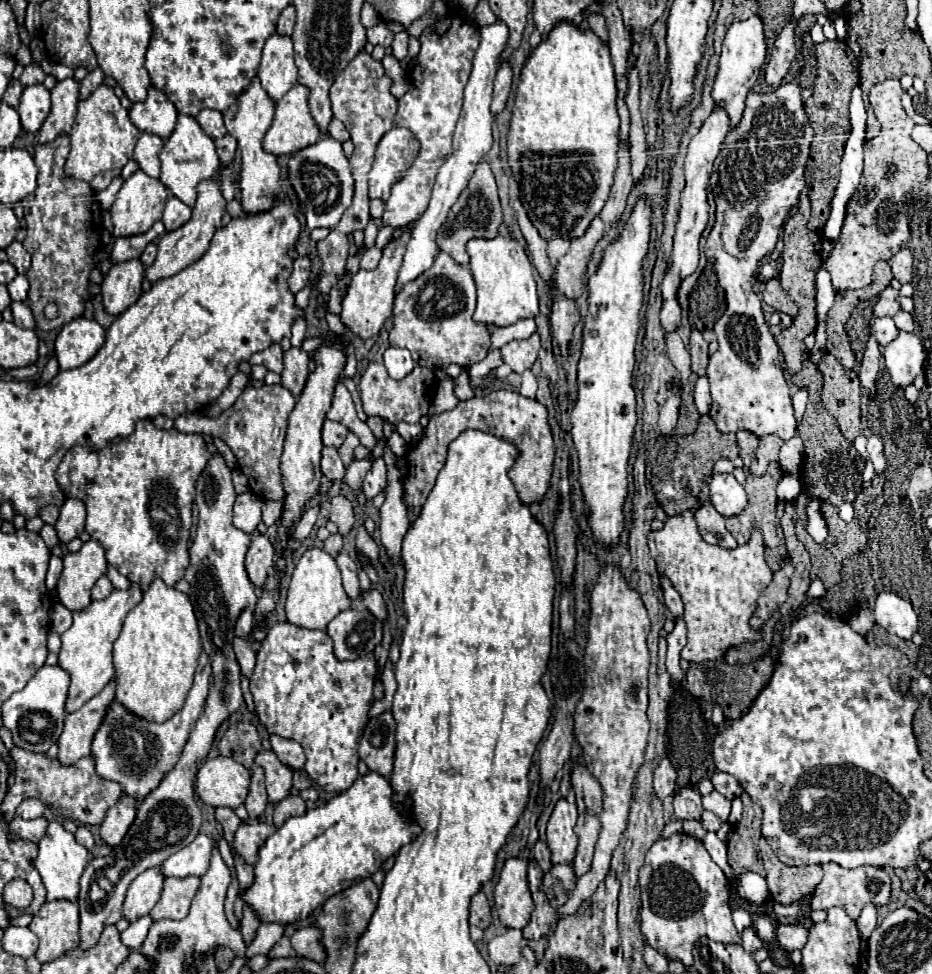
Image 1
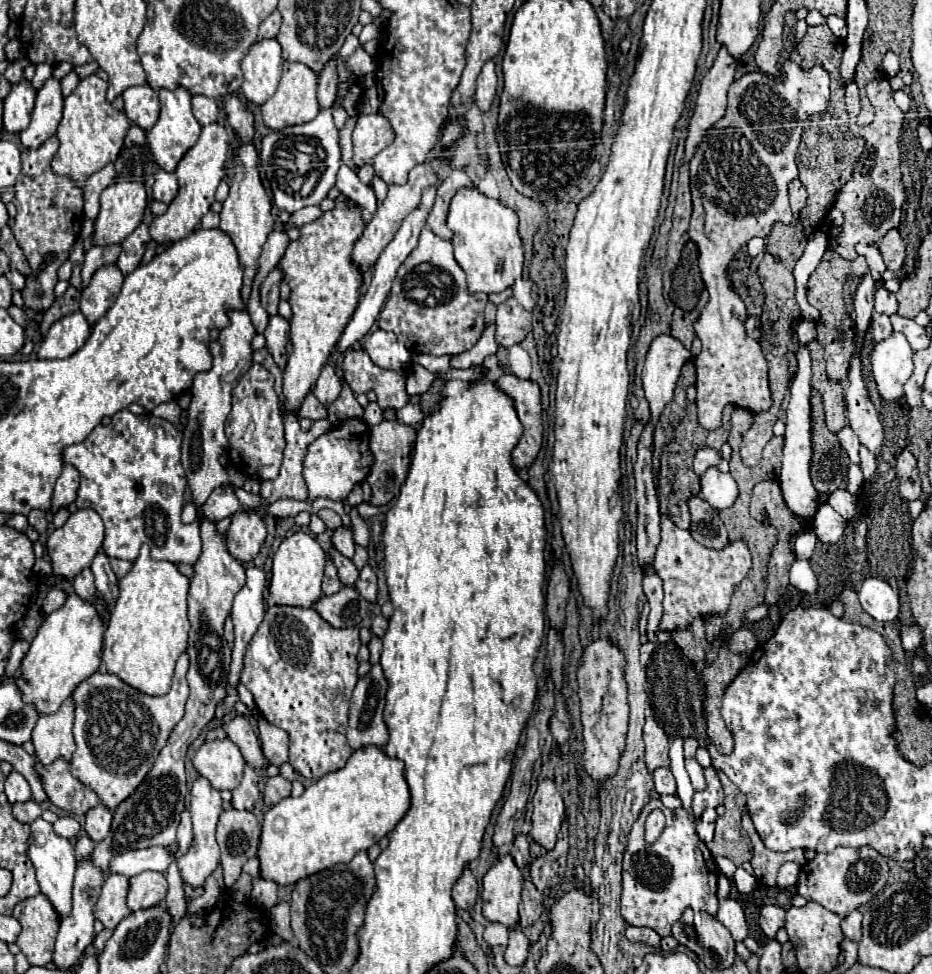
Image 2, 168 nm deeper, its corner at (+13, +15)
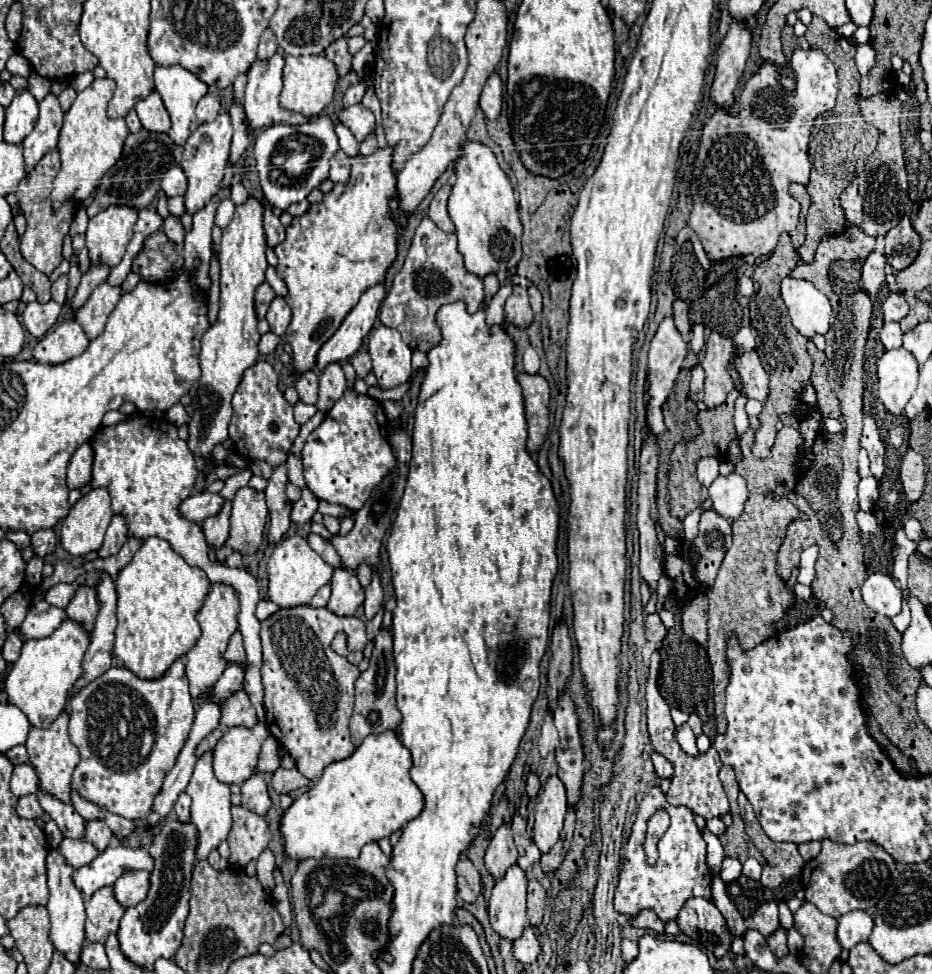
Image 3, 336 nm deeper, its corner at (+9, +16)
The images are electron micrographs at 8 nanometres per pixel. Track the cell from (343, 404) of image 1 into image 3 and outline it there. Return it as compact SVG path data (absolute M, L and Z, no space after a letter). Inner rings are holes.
M329 364L321 376L319 376L319 402L317 402L317 410L319 412L329 412L335 404L335 400L339 400L339 396L343 396L343 392L347 390L345 386L345 374L341 370L341 366Z

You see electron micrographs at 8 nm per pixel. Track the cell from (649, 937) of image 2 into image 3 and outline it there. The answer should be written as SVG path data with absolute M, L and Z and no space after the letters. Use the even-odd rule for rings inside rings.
M641 910L633 920L631 920L631 926L635 928L647 928L647 930L653 930L655 934L663 934L663 922L657 918L657 914L653 910Z

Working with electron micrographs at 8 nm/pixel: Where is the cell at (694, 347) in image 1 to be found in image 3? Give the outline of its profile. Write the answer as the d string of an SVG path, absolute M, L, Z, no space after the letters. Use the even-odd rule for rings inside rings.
M683 300L673 302L673 318L677 330L687 338L691 334L691 322L689 322L689 306Z

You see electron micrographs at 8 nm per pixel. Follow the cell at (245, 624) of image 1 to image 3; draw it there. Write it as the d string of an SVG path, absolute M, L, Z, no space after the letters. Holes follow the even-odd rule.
M239 630L231 636L225 658L227 658L227 662L245 662L245 648L243 648L243 638L241 638Z

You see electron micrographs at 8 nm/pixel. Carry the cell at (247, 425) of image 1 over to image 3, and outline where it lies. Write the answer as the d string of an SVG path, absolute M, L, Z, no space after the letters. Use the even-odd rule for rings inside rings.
M265 360L255 362L245 370L243 380L233 396L233 418L229 424L229 438L247 462L263 460L271 468L283 464L299 434L299 424L293 420L293 406L283 398L277 386L277 374Z

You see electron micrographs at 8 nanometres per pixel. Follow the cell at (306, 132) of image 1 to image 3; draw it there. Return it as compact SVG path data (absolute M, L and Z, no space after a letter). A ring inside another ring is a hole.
M323 54L321 56L285 56L281 108L299 112L305 118L317 116L333 100L337 80L339 80L339 76L337 76L335 66Z

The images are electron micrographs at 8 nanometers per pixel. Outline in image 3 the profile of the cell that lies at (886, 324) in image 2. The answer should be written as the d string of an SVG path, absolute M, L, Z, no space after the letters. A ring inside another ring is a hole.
M885 322L879 336L881 336L881 342L887 350L899 348L901 346L901 336L903 336L903 332L899 328L899 322Z

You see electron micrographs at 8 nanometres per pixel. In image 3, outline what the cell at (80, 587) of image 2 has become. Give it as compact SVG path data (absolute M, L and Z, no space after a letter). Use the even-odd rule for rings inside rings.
M81 584L77 588L77 594L73 596L73 600L67 606L67 616L71 620L81 622L87 630L93 630L97 610L99 610L99 604L97 604L95 588L87 586L87 584Z

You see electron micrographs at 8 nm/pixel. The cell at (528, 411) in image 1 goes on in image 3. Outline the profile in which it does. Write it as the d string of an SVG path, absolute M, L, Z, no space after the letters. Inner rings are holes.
M517 374L517 382L523 388L525 412L527 412L527 452L535 454L545 440L549 428L549 384L543 376Z

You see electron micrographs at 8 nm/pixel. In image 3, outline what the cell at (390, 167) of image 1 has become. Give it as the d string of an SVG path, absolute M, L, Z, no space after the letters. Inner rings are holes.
M355 104L351 108L341 110L339 112L339 120L345 126L349 126L349 130L353 132L353 136L355 136L357 142L363 142L377 128L377 120L375 120L373 112L369 108L365 108L363 104Z

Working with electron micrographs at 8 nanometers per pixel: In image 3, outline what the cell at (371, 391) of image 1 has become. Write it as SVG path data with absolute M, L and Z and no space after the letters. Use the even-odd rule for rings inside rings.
M361 348L349 362L353 364L357 378L367 378L367 374L371 372L371 358L369 358L369 352L365 348Z

